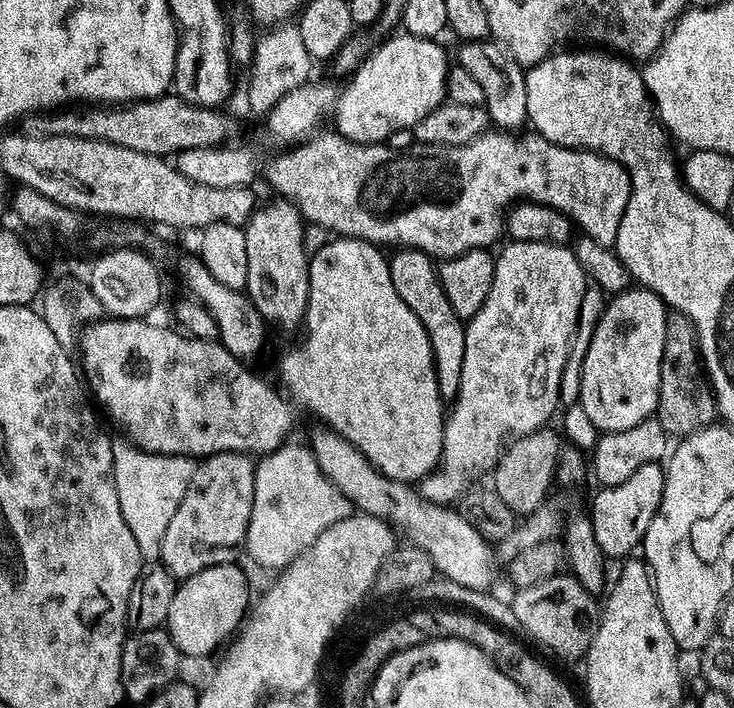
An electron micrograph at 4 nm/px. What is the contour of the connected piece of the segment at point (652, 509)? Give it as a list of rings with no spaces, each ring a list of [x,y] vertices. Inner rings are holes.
[[[659,463],[647,464],[634,470],[626,482],[618,482],[618,486],[601,487],[600,493],[592,500],[590,515],[594,526],[594,538],[598,538],[598,546],[605,557],[620,556],[628,558],[632,552],[641,547],[646,530],[650,530],[650,522],[654,522],[654,514],[658,514],[660,503],[664,497],[665,469]]]

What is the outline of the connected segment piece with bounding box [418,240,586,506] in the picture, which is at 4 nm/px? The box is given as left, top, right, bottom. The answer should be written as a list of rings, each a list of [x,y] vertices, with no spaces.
[[[513,240],[505,245],[496,256],[490,294],[486,294],[482,310],[478,310],[478,314],[474,314],[466,324],[462,382],[458,386],[454,403],[444,417],[439,465],[432,475],[425,476],[418,484],[420,495],[435,504],[448,506],[459,501],[469,485],[476,482],[471,480],[479,476],[487,477],[495,468],[505,441],[545,427],[556,408],[558,412],[562,370],[566,366],[570,338],[578,322],[578,306],[582,306],[582,294],[586,287],[584,270],[573,249],[563,244]]]

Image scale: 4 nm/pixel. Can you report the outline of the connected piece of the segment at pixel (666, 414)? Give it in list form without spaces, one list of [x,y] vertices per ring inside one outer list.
[[[669,311],[666,322],[666,338],[662,350],[662,374],[660,393],[654,419],[662,422],[669,437],[683,438],[717,423],[716,393],[705,373],[696,346],[696,331],[688,318],[680,312]]]

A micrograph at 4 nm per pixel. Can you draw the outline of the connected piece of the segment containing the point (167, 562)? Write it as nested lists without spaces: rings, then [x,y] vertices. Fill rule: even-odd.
[[[219,452],[213,456],[203,457],[193,467],[192,477],[186,486],[186,494],[182,494],[182,502],[178,510],[174,510],[174,518],[170,518],[170,526],[166,526],[166,534],[162,534],[159,563],[164,565],[177,581],[198,574],[198,570],[206,570],[210,566],[231,564],[237,559],[240,547],[248,536],[248,527],[252,524],[252,511],[256,508],[256,464],[246,452]]]

